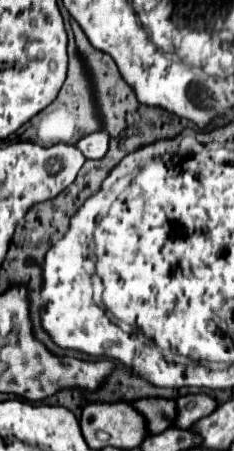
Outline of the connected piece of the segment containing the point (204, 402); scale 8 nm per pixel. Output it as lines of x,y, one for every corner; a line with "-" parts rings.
196,393
196,395
184,395
176,399
178,403
178,417
176,417
176,427
188,429
202,417
214,413
218,407
218,401
208,397
206,393

